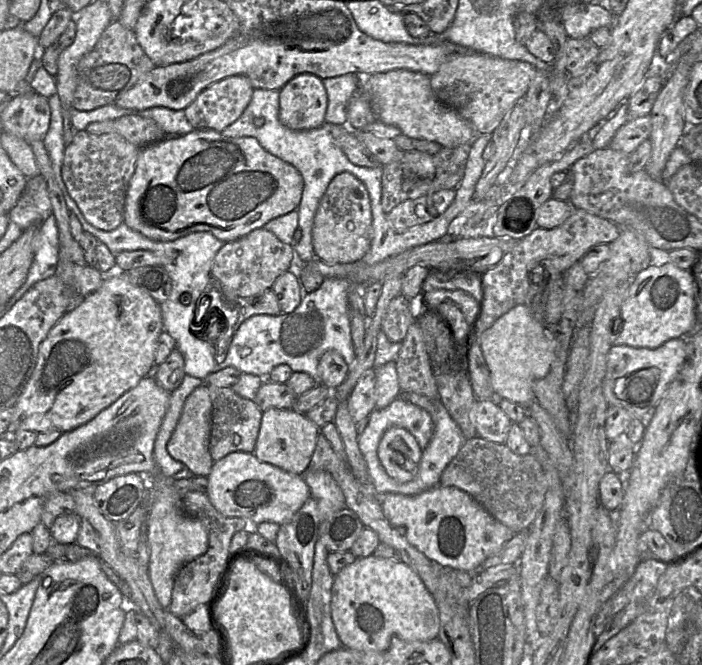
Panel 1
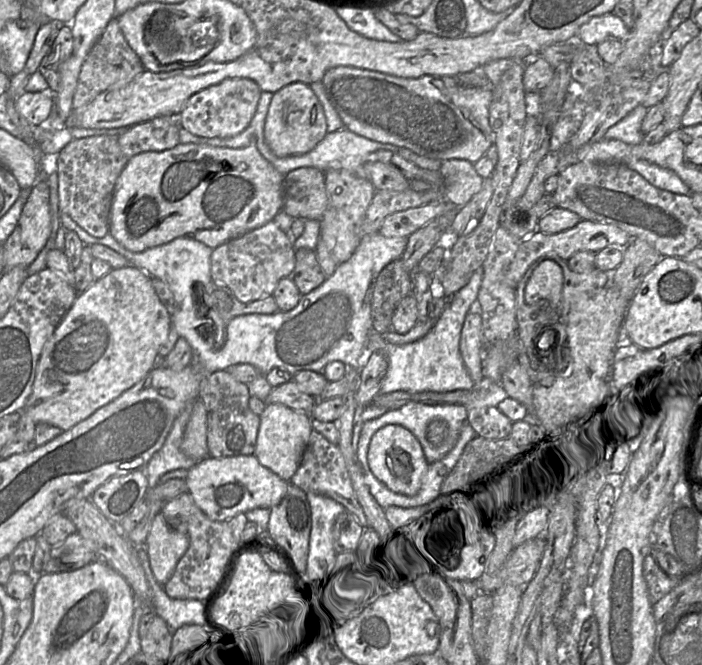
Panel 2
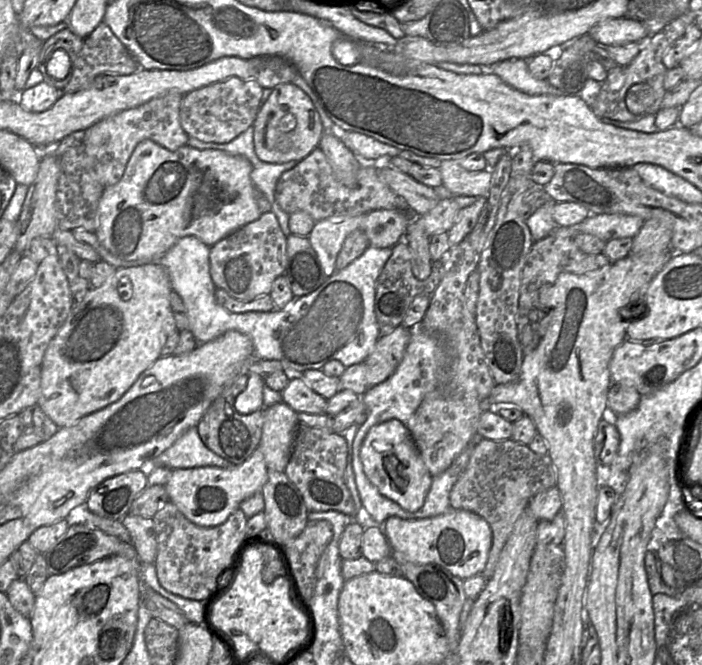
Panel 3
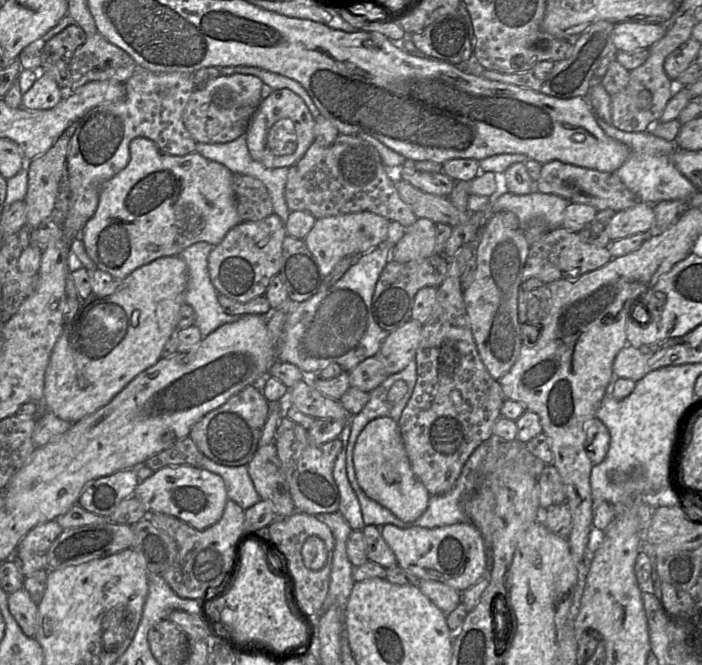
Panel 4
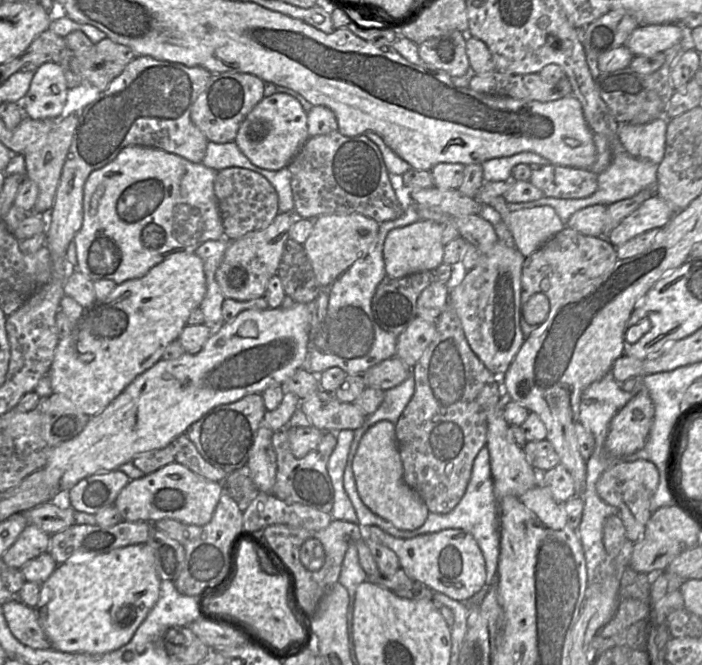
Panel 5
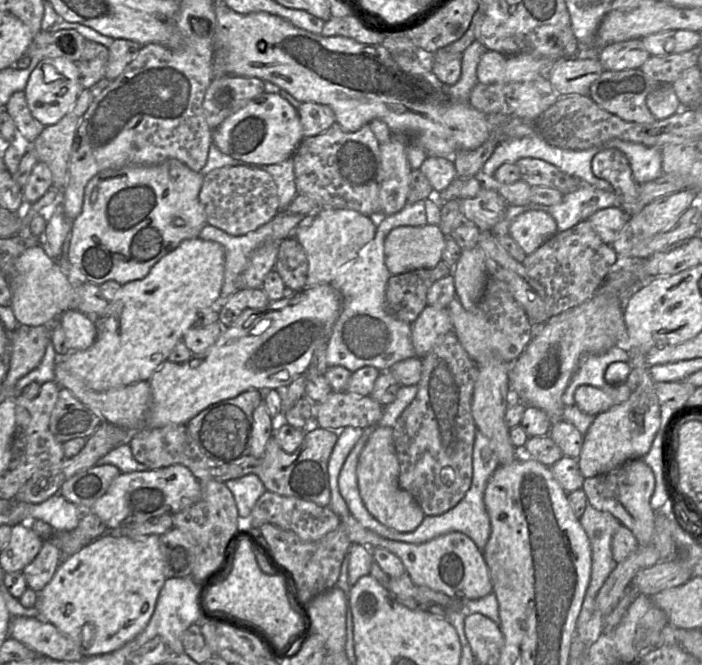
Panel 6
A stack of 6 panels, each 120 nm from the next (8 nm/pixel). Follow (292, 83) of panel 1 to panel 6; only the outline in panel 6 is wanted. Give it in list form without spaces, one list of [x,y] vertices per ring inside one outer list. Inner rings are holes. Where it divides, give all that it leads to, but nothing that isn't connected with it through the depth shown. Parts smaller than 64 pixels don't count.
[[[263,93],[226,118],[212,132],[218,149],[247,165],[273,165],[293,156],[302,142],[303,127],[297,109],[279,93]]]

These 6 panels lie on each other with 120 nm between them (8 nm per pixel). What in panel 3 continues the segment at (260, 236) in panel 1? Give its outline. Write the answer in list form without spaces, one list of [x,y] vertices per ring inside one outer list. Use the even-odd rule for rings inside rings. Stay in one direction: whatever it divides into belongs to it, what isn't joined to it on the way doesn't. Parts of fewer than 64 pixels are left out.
[[[263,213],[257,220],[246,224],[210,248],[210,274],[214,284],[230,296],[241,301],[252,301],[271,293],[274,280],[285,273],[287,267],[287,237],[282,232],[275,214]]]

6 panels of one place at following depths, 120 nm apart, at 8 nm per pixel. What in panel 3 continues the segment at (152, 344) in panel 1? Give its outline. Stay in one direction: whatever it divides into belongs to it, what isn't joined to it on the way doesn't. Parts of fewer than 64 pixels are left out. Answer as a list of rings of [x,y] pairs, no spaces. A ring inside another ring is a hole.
[[[150,263],[137,267],[117,268],[113,275],[100,287],[92,288],[79,303],[74,303],[64,323],[52,338],[45,350],[42,368],[40,395],[37,405],[59,427],[73,425],[85,415],[98,411],[119,400],[135,383],[141,373],[152,366],[161,357],[161,351],[168,337],[176,331],[176,322],[171,308],[170,296],[173,291],[168,272],[158,263]]]

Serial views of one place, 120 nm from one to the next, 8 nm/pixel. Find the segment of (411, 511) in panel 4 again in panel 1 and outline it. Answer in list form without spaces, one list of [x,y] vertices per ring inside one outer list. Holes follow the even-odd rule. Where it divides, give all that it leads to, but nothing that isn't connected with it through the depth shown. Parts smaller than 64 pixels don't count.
[[[404,428],[388,429],[379,442],[377,454],[388,476],[399,483],[413,480],[419,471],[422,449]]]

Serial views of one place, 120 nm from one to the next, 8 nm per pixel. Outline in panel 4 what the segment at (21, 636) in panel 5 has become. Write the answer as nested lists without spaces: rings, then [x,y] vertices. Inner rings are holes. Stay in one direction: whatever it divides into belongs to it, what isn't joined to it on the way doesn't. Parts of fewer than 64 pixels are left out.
[[[21,588],[7,595],[8,609],[23,633],[35,638],[37,629],[37,605],[29,593]]]

